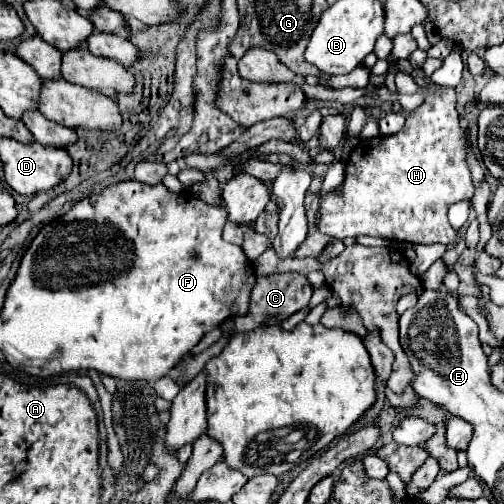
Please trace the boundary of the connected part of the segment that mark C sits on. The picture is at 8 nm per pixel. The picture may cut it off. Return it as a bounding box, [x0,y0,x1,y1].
[235,271,313,331]

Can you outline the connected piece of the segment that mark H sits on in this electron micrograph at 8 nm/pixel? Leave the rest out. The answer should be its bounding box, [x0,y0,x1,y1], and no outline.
[319,87,473,243]

